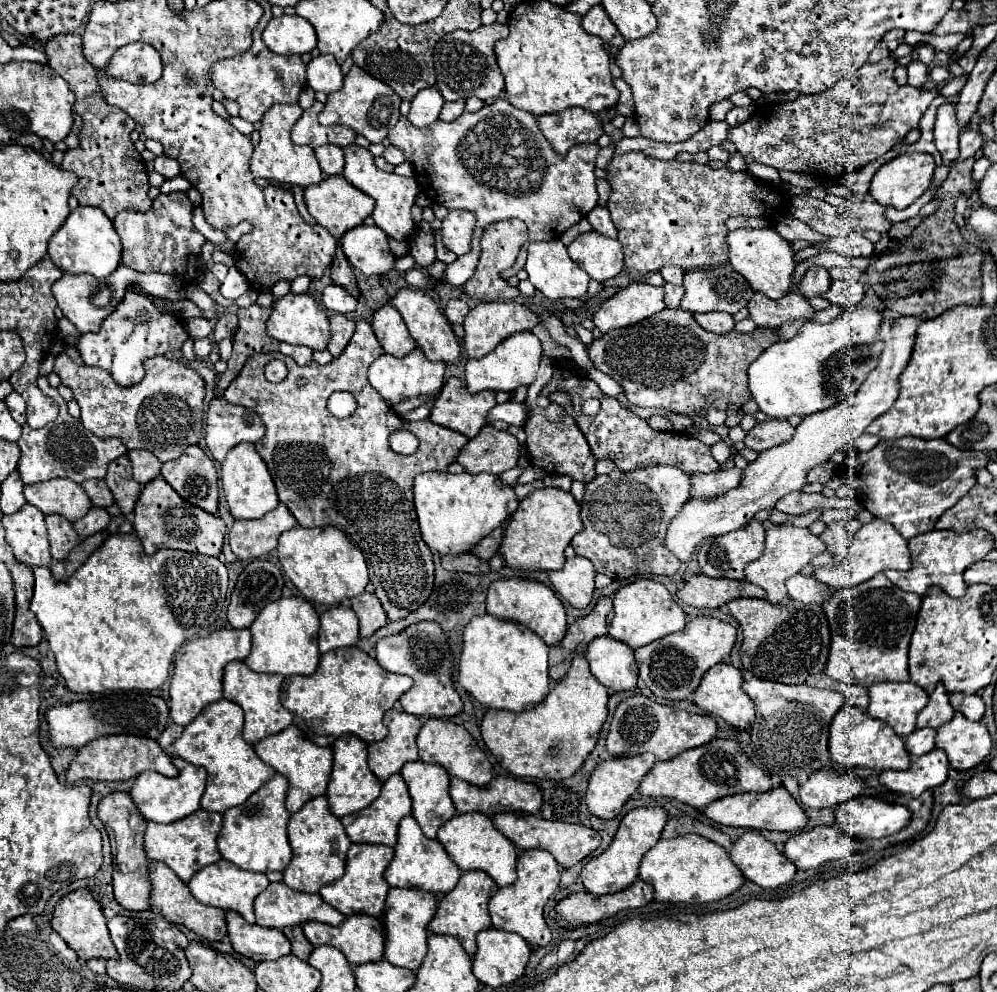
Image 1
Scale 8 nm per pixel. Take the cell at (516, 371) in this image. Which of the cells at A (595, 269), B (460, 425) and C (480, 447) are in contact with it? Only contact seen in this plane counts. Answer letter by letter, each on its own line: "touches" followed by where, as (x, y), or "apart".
A: apart
B: touches (479, 391)
C: apart

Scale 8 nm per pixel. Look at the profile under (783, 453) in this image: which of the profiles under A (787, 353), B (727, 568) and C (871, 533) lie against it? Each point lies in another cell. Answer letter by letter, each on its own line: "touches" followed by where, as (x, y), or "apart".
A: touches (861, 381)
B: touches (732, 530)
C: apart

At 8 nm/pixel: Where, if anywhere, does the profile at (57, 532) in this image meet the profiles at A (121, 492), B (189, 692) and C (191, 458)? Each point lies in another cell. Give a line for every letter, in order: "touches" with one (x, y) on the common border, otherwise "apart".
A: apart
B: apart
C: apart

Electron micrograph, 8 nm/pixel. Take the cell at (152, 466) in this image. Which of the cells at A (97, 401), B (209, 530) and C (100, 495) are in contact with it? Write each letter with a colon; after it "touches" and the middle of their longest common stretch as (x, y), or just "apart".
A: touches (148, 451)
B: touches (152, 480)
C: apart

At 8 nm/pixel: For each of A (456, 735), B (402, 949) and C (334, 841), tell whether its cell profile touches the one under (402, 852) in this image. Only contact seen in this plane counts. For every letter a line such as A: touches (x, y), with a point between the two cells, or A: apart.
A: apart
B: touches (413, 888)
C: apart

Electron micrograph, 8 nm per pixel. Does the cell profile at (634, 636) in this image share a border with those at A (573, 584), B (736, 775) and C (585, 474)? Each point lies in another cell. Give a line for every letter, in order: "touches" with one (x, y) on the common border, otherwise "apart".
A: apart
B: apart
C: apart

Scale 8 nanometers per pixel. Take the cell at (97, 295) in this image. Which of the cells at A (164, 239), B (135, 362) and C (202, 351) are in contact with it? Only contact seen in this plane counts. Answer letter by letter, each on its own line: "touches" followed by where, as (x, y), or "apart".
A: touches (130, 268)
B: touches (106, 316)
C: apart

